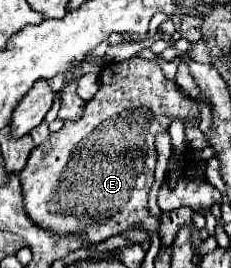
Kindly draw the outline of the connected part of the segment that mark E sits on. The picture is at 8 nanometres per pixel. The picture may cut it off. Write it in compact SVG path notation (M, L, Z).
M130 57L120 63L106 63L100 71L100 91L86 103L80 121L64 121L60 131L50 133L42 145L32 149L26 167L20 171L24 207L32 223L54 235L80 235L88 245L90 241L96 245L118 235L134 223L142 223L148 233L158 231L160 219L148 213L148 191L154 181L156 165L154 139L160 131L168 129L174 117L182 117L184 123L190 123L200 117L200 111L194 101L178 93L176 85L164 77L158 61Z

